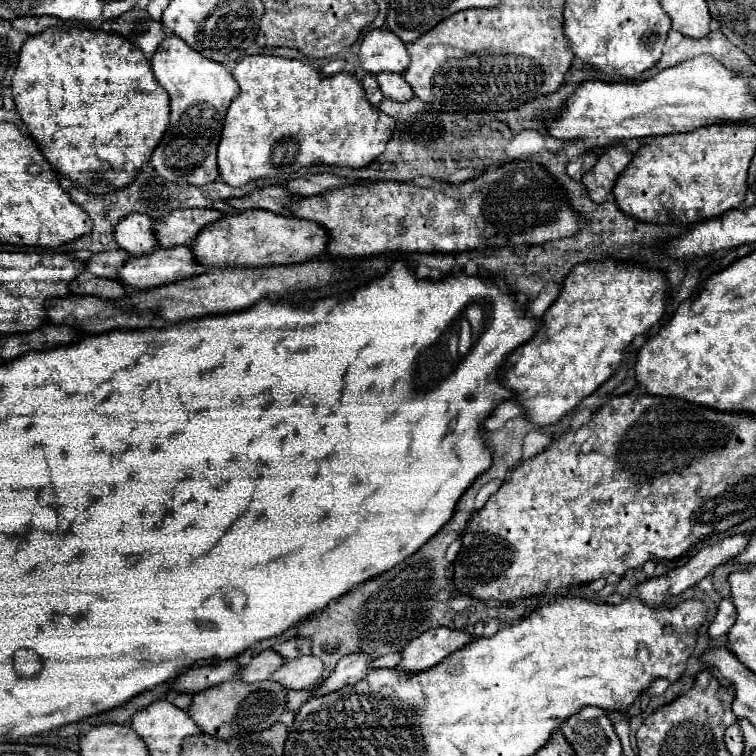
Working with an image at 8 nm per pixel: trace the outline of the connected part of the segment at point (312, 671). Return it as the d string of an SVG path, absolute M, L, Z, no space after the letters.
M305 655L293 661L287 661L277 669L269 679L279 683L285 689L309 689L321 683L323 663L315 655Z

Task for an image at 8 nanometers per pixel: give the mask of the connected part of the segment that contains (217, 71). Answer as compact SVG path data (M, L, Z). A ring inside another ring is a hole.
M169 35L161 41L157 53L151 59L151 67L159 85L171 97L171 123L167 135L187 135L185 143L159 143L149 163L159 177L177 181L185 179L191 185L207 185L219 177L217 169L217 145L223 131L225 113L231 101L239 95L239 85L225 65L213 63L195 49L191 49L181 37Z

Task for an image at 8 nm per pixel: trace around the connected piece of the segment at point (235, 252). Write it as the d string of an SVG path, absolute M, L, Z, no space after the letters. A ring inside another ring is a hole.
M261 209L227 215L213 225L207 225L193 241L191 253L199 265L207 267L261 267L261 265L295 265L311 261L327 247L327 231L297 217L283 217Z

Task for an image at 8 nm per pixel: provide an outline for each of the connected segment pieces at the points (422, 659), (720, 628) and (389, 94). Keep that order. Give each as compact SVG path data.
M445 627L429 629L413 641L409 641L409 645L401 651L401 661L395 669L399 669L405 675L427 671L453 651L465 647L469 641L473 641L473 637L463 631L451 631Z
M723 599L719 609L717 609L717 615L715 615L715 621L711 623L709 627L709 637L711 639L717 639L721 635L727 635L729 629L733 627L733 621L735 621L735 605L729 601L729 599Z
M381 73L381 75L377 75L377 83L379 83L379 87L381 87L381 91L383 91L383 95L387 99L393 99L393 101L409 101L413 97L413 89L403 79L403 75Z

